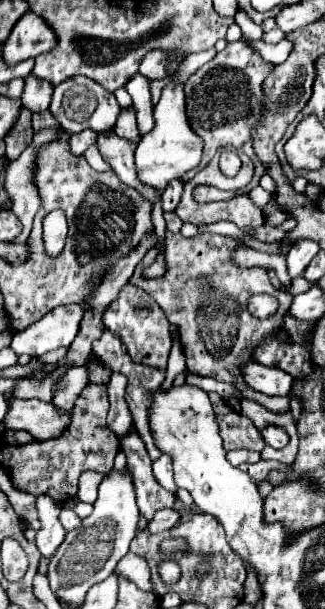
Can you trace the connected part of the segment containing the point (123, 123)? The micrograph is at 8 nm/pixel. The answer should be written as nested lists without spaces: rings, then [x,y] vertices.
[[[122,109],[122,115],[120,115],[120,119],[118,119],[118,123],[116,123],[116,127],[114,127],[114,133],[118,135],[118,137],[126,137],[126,139],[130,139],[132,143],[138,143],[140,141],[140,133],[138,133],[138,129],[136,129],[136,117],[134,117],[134,109],[130,109],[130,111],[124,111]]]

